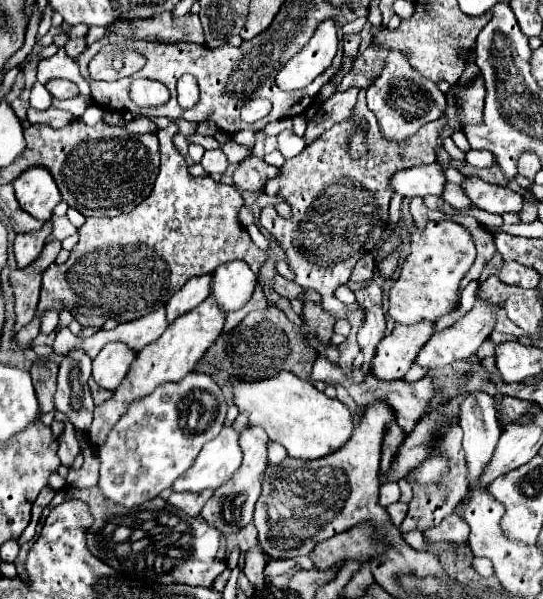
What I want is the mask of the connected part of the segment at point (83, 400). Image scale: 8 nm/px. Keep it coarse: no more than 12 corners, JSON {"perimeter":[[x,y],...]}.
{"perimeter":[[72,349],[58,365],[54,405],[86,431],[92,359]]}

